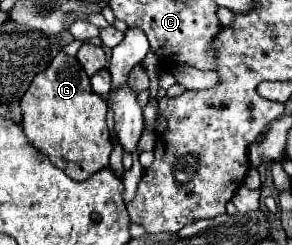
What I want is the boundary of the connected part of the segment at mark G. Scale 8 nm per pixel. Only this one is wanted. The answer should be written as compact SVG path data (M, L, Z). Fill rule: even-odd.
M64 52L58 54L58 58L52 60L52 64L40 72L30 88L26 90L26 94L20 100L20 108L22 108L22 130L24 134L32 140L32 144L42 150L50 162L58 168L62 168L72 180L86 180L90 178L94 172L102 170L108 166L110 160L110 152L112 152L112 138L110 138L110 130L106 126L106 100L98 94L92 92L90 88L90 78L88 74L82 70L82 66L78 64L78 60L74 56L66 56Z

